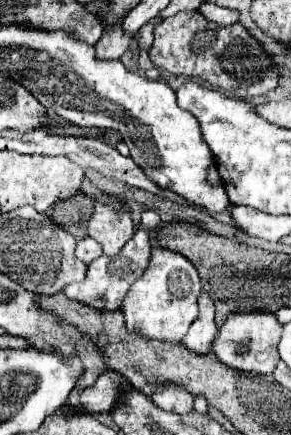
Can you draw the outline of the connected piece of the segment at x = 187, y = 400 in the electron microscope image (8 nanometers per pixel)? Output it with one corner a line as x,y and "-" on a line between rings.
153,383
155,391
151,395
153,403
159,405
165,411
175,411
175,413
189,413
193,405
193,395
185,389
181,389
175,383

